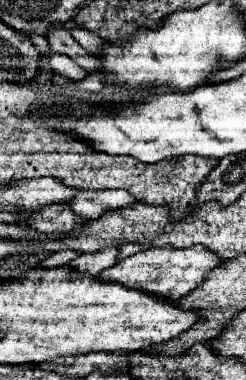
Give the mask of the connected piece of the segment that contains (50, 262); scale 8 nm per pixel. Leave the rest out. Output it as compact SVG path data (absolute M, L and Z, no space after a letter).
M71 250L57 252L46 258L42 262L38 263L37 265L35 265L35 267L52 268L62 266L69 263L69 261L76 259L77 257L79 257L79 255L80 253L77 253L77 251L71 251Z

